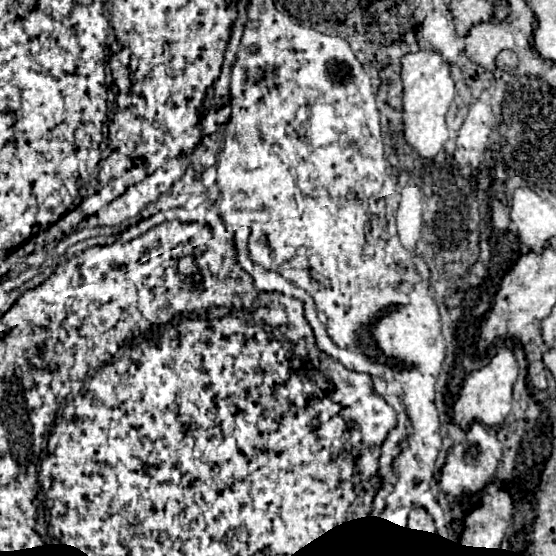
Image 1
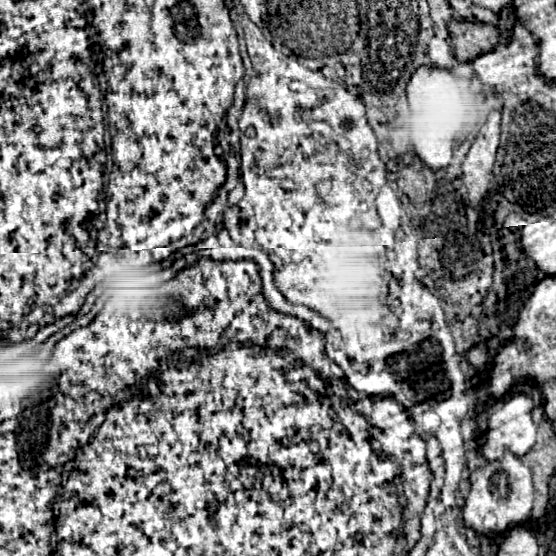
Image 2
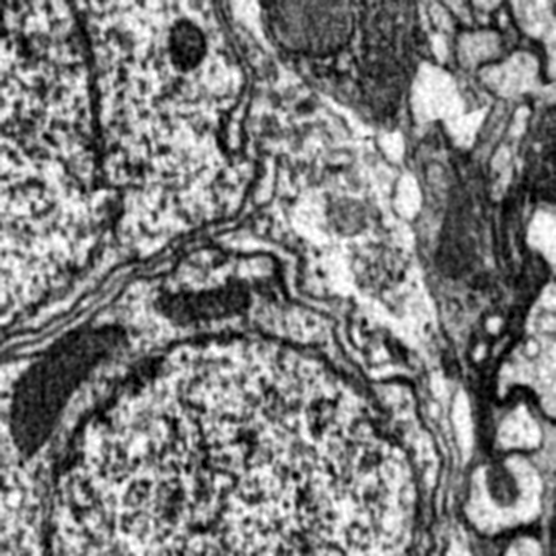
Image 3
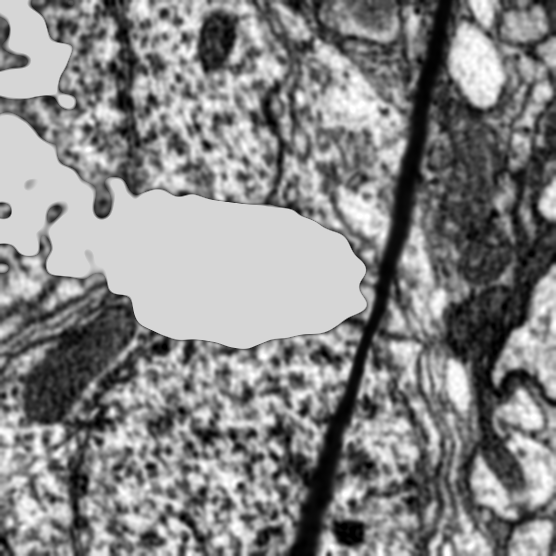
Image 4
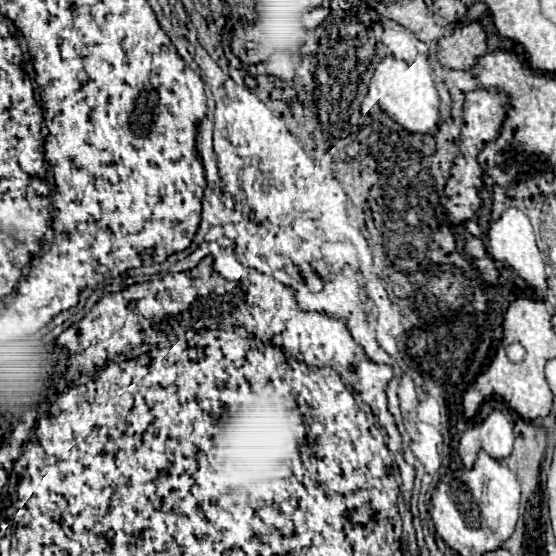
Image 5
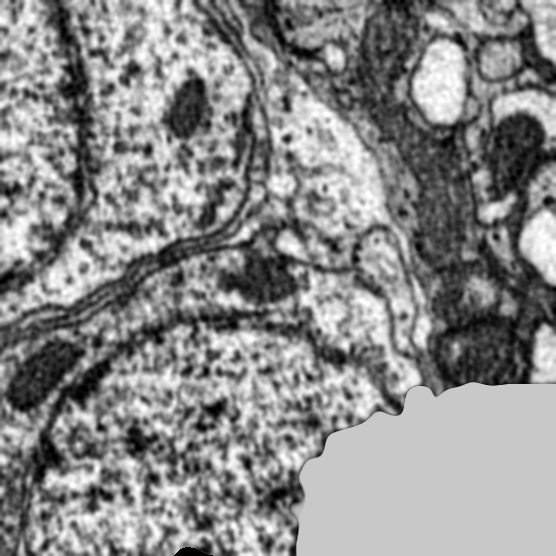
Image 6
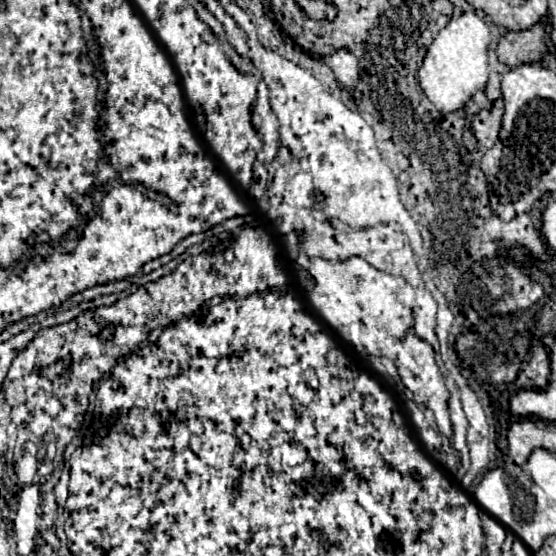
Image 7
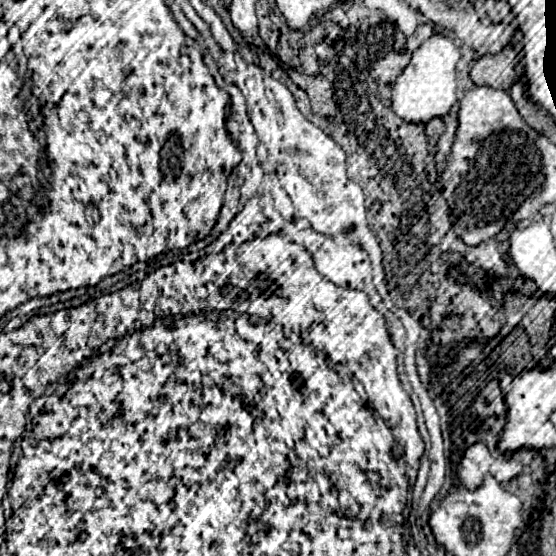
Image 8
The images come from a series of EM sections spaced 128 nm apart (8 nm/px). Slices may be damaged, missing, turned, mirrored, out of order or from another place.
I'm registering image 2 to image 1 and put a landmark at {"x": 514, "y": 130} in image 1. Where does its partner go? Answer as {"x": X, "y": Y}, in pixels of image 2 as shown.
{"x": 519, "y": 152}

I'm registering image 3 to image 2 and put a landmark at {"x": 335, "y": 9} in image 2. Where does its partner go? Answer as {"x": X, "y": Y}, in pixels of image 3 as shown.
{"x": 334, "y": 11}

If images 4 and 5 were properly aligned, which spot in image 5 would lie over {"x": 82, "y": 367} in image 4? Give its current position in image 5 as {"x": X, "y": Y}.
{"x": 21, "y": 403}

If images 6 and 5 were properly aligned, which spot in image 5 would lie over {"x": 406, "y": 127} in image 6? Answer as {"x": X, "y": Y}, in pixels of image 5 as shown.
{"x": 365, "y": 131}

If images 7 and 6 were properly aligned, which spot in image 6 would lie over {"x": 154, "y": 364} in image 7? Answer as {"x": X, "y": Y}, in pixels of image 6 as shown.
{"x": 114, "y": 379}

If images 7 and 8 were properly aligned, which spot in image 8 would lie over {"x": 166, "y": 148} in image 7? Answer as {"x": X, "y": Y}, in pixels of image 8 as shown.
{"x": 119, "y": 168}

